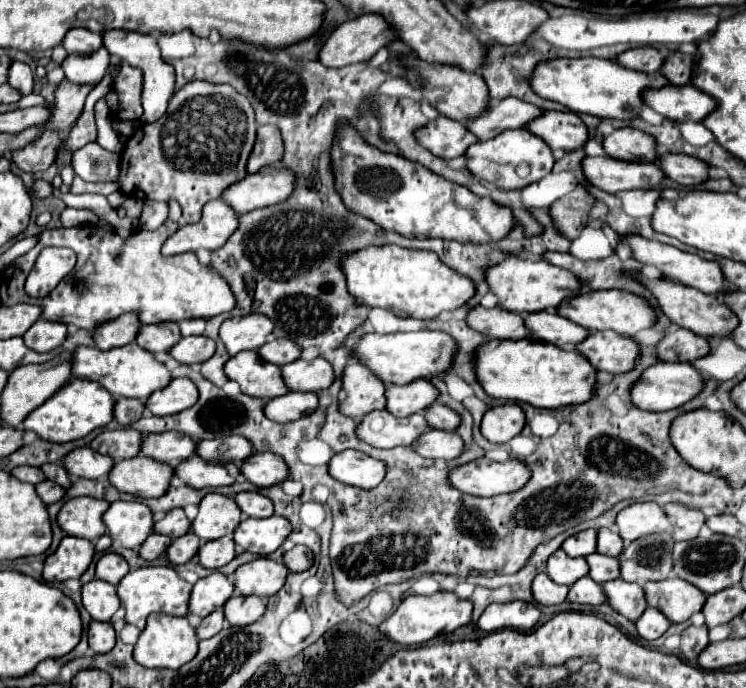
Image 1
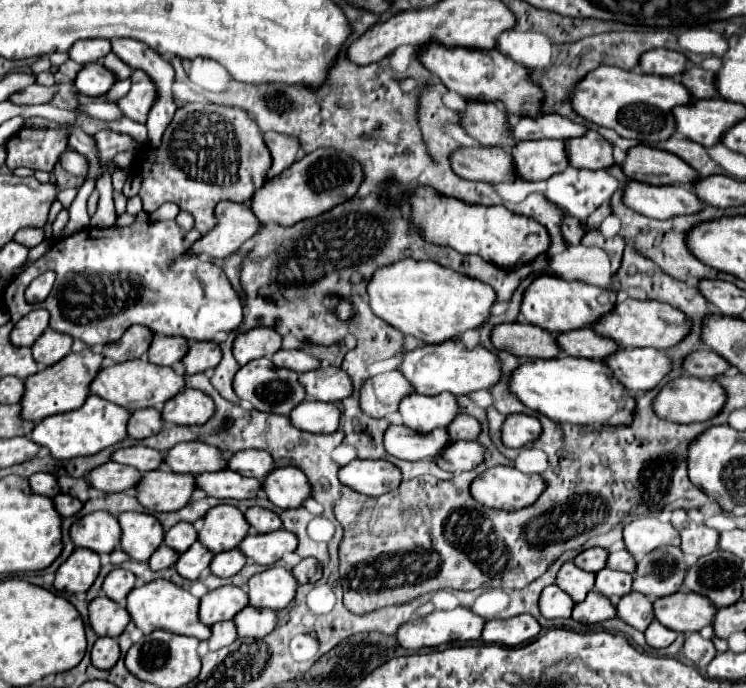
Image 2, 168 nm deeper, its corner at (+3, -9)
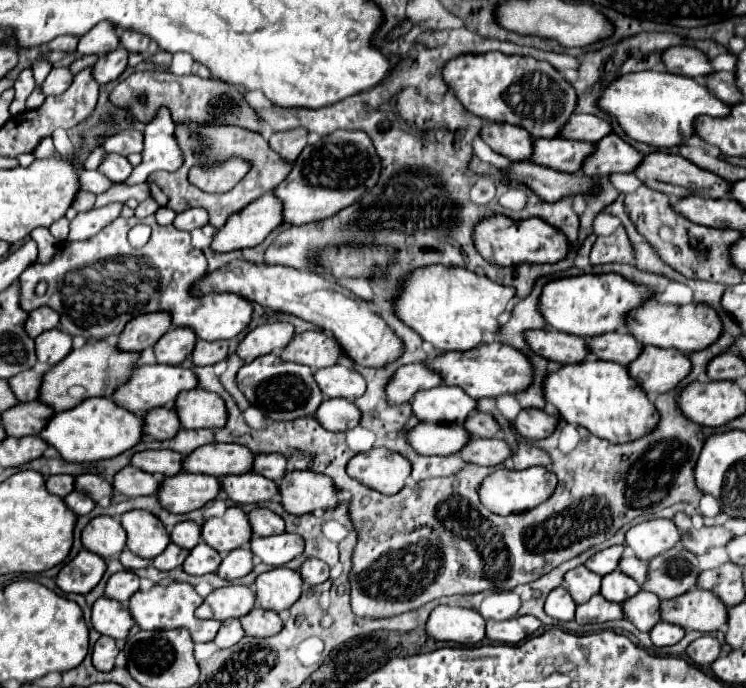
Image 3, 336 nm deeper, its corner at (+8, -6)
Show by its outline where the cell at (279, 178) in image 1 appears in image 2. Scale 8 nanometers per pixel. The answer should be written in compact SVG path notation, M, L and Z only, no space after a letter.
M331 147L317 149L307 153L301 161L295 161L281 175L269 179L251 201L253 213L263 225L279 223L283 227L291 227L303 219L321 215L321 211L331 211L331 207L337 207L339 203L345 203L345 199L355 197L363 177L363 167L357 159L351 159L351 155L331 151Z

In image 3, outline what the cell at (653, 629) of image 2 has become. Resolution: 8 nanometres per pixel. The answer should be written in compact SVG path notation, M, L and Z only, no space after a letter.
M658 622L652 630L650 630L650 638L654 646L672 646L676 644L682 636L684 636L684 628L678 628L676 624L668 624L668 622Z

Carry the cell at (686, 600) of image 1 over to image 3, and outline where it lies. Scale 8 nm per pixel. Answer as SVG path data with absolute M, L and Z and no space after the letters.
M692 588L682 596L660 602L660 618L684 630L714 632L726 622L726 606L712 592Z

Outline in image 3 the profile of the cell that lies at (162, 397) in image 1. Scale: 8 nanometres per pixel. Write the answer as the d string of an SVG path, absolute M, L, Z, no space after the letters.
M202 388L180 392L174 410L182 428L214 428L226 424L226 406L218 394Z

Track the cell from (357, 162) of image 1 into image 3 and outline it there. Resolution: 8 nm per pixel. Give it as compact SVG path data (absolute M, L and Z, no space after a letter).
M494 214L494 216L482 218L474 226L472 236L474 236L474 246L476 246L478 254L496 266L514 266L514 264L522 264L522 262L554 264L554 262L566 258L566 252L568 252L568 242L562 236L562 232L556 232L554 226L546 224L540 218L512 220L504 214Z

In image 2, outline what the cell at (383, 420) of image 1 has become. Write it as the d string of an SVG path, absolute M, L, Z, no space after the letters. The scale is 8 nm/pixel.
M391 425L385 433L385 449L387 453L407 459L407 461L421 461L437 457L447 445L451 443L449 431L435 429L431 433L417 433L403 425Z

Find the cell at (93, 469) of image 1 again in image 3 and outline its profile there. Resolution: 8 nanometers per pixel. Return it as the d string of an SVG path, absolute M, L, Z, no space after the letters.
M126 466L120 472L114 474L112 488L114 492L120 492L124 496L148 496L158 490L160 480L152 474L146 474L144 470L138 470L134 466Z

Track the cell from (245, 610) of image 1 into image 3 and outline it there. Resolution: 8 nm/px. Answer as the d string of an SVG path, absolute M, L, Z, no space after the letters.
M252 608L246 616L240 618L246 636L252 638L268 638L282 630L282 618L276 612Z

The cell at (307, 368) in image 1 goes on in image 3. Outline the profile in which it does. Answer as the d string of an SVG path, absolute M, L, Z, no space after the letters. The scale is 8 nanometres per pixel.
M340 364L320 368L314 372L314 380L320 386L324 398L348 398L356 400L366 390L364 378Z

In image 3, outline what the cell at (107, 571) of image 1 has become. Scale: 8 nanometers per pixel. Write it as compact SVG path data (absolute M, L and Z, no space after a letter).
M130 570L116 572L106 582L106 596L118 602L126 602L134 592L138 592L138 576Z

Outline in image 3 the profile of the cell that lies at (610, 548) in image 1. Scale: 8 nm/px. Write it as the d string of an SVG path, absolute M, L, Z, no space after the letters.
M622 556L618 570L624 572L626 576L634 578L638 584L642 584L642 580L646 580L646 562L638 560L636 556Z

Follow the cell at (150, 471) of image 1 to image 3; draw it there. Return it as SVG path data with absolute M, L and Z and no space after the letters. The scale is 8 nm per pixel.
M178 472L162 480L156 498L164 510L174 514L184 514L202 508L206 502L214 500L218 490L220 490L218 478Z

